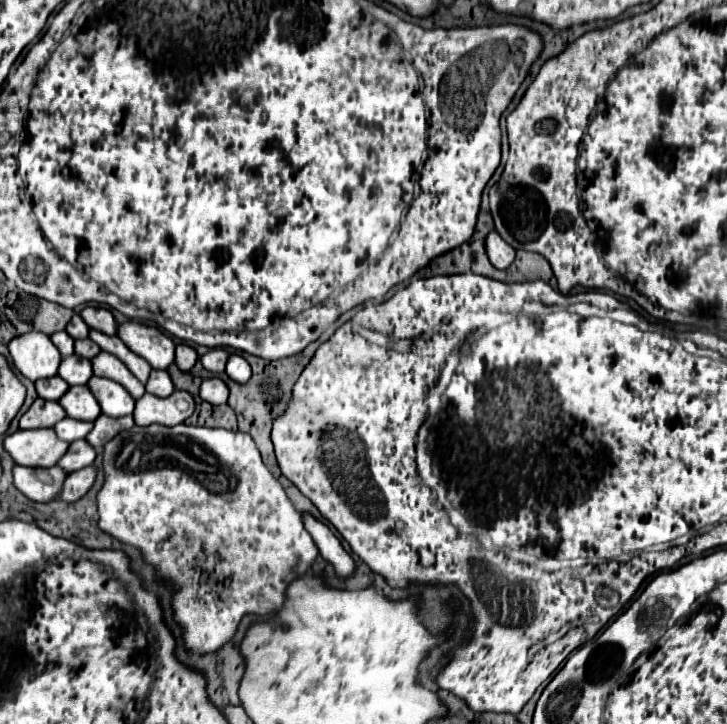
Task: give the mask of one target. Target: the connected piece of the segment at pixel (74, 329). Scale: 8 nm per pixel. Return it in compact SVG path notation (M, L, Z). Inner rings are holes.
M76 314L76 316L74 316L74 320L70 320L70 324L66 326L66 332L68 332L74 340L78 340L78 338L88 338L90 328L88 328L88 326L86 326L86 322Z

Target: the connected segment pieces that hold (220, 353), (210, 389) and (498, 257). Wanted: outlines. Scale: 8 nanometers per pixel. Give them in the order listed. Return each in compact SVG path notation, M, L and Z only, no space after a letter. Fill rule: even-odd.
M214 348L208 354L204 354L200 358L200 362L206 370L210 370L214 374L222 374L226 368L226 362L228 362L228 352L224 348Z
M216 376L204 378L202 386L200 386L200 398L214 404L214 406L224 404L228 400L228 386Z
M492 230L486 236L486 252L488 252L488 258L490 258L492 266L496 266L498 270L508 268L514 260L514 254L516 254L516 250L510 244L506 244L496 230Z

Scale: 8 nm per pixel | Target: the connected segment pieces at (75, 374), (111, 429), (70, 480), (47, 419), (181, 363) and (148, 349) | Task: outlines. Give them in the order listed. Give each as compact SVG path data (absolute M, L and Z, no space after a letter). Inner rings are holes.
M66 356L62 358L62 364L58 368L58 376L62 380L66 380L70 386L76 386L76 384L88 384L88 380L94 376L92 374L92 364L90 360L82 358L82 356Z
M100 414L98 420L94 420L94 428L90 430L90 434L86 436L88 444L98 452L102 450L102 446L114 438L118 432L122 430L130 430L134 426L134 420L132 416L124 416L124 418L110 418L110 416L104 416Z
M88 466L84 470L68 474L64 484L62 484L62 490L58 494L58 500L64 500L64 502L80 500L90 490L90 486L94 484L94 478L96 478L96 468L94 466Z
M36 398L28 412L20 418L20 428L52 428L62 418L66 418L66 412L58 402Z
M186 344L176 346L176 364L178 364L180 370L184 370L184 372L192 370L192 366L196 364L196 360L198 360L198 354L196 354L194 348L190 348Z
M126 322L118 326L118 336L132 352L142 356L156 370L166 370L174 362L174 342L158 328Z

